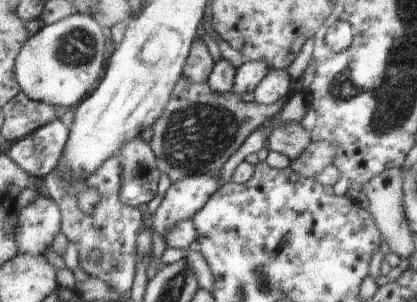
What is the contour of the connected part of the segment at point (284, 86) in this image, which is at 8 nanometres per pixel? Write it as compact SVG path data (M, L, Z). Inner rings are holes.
M269 69L264 80L256 86L254 99L260 105L284 102L296 89L296 83L286 69Z

